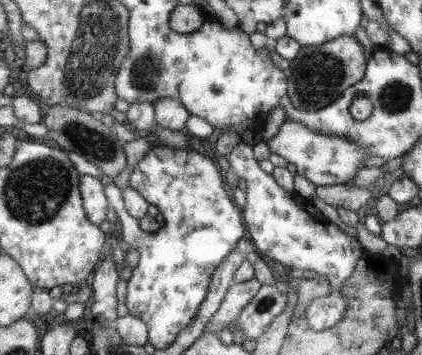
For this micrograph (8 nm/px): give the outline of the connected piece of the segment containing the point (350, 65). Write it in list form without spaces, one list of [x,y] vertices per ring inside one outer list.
[[[341,35],[321,46],[301,47],[287,70],[287,95],[290,96],[291,103],[303,111],[325,108],[328,104],[334,103],[342,95],[343,90],[365,78],[368,64],[363,46],[355,35]]]

